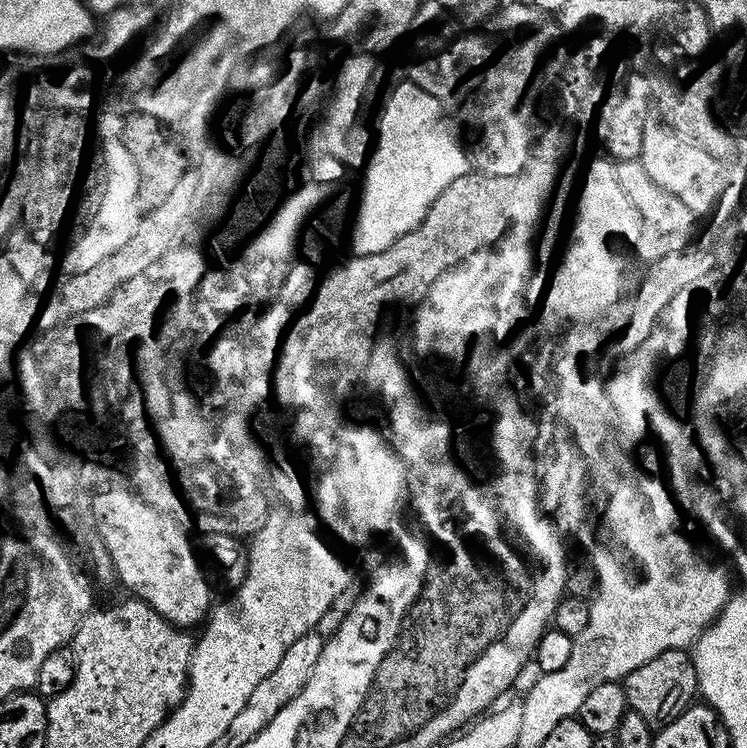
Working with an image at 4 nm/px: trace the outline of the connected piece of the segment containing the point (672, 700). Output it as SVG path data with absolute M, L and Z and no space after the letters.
M671 648L658 654L658 658L650 658L650 662L642 662L638 670L630 670L622 683L629 709L642 714L642 718L646 718L646 722L654 730L674 722L674 718L692 707L698 696L696 667L691 655L683 648Z

